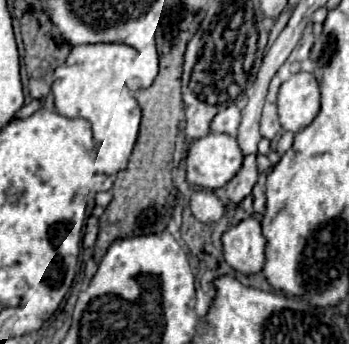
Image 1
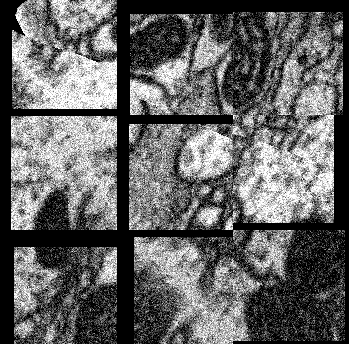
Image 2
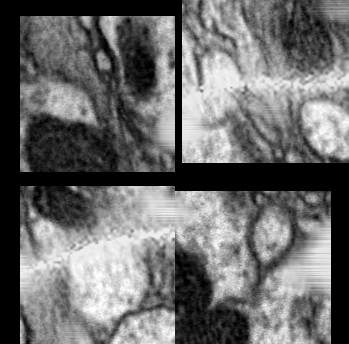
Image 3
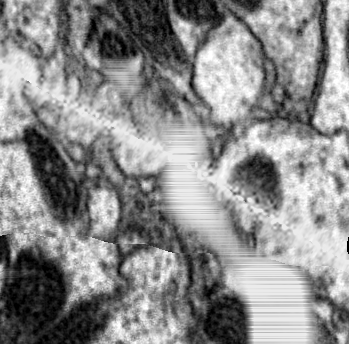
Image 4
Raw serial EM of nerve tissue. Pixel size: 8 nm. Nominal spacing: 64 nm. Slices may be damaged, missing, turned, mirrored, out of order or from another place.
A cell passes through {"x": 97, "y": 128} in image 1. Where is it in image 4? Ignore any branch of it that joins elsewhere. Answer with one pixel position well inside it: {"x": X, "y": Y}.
{"x": 228, "y": 68}

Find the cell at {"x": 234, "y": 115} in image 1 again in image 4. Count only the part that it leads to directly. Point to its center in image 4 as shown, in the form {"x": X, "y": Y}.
{"x": 109, "y": 97}

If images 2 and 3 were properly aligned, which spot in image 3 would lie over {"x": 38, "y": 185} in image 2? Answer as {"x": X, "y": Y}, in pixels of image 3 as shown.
{"x": 155, "y": 39}

